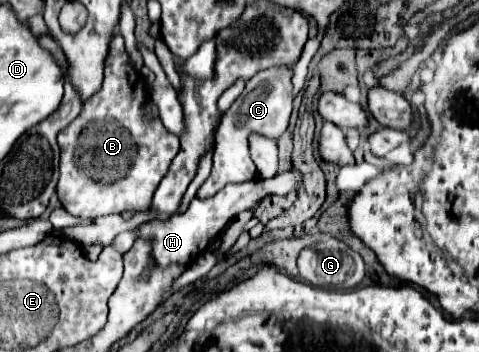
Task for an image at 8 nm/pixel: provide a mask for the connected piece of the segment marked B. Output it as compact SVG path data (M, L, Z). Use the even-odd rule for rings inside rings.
M116 33L112 39L112 49L108 53L108 63L104 69L102 89L92 101L84 103L80 115L58 133L60 145L60 181L58 181L58 197L68 213L80 219L96 219L110 213L122 213L124 209L148 209L152 201L152 193L156 185L162 181L164 173L168 173L172 159L180 149L180 141L176 135L168 133L160 119L148 123L142 119L146 103L144 79L136 73L124 51L124 37Z

